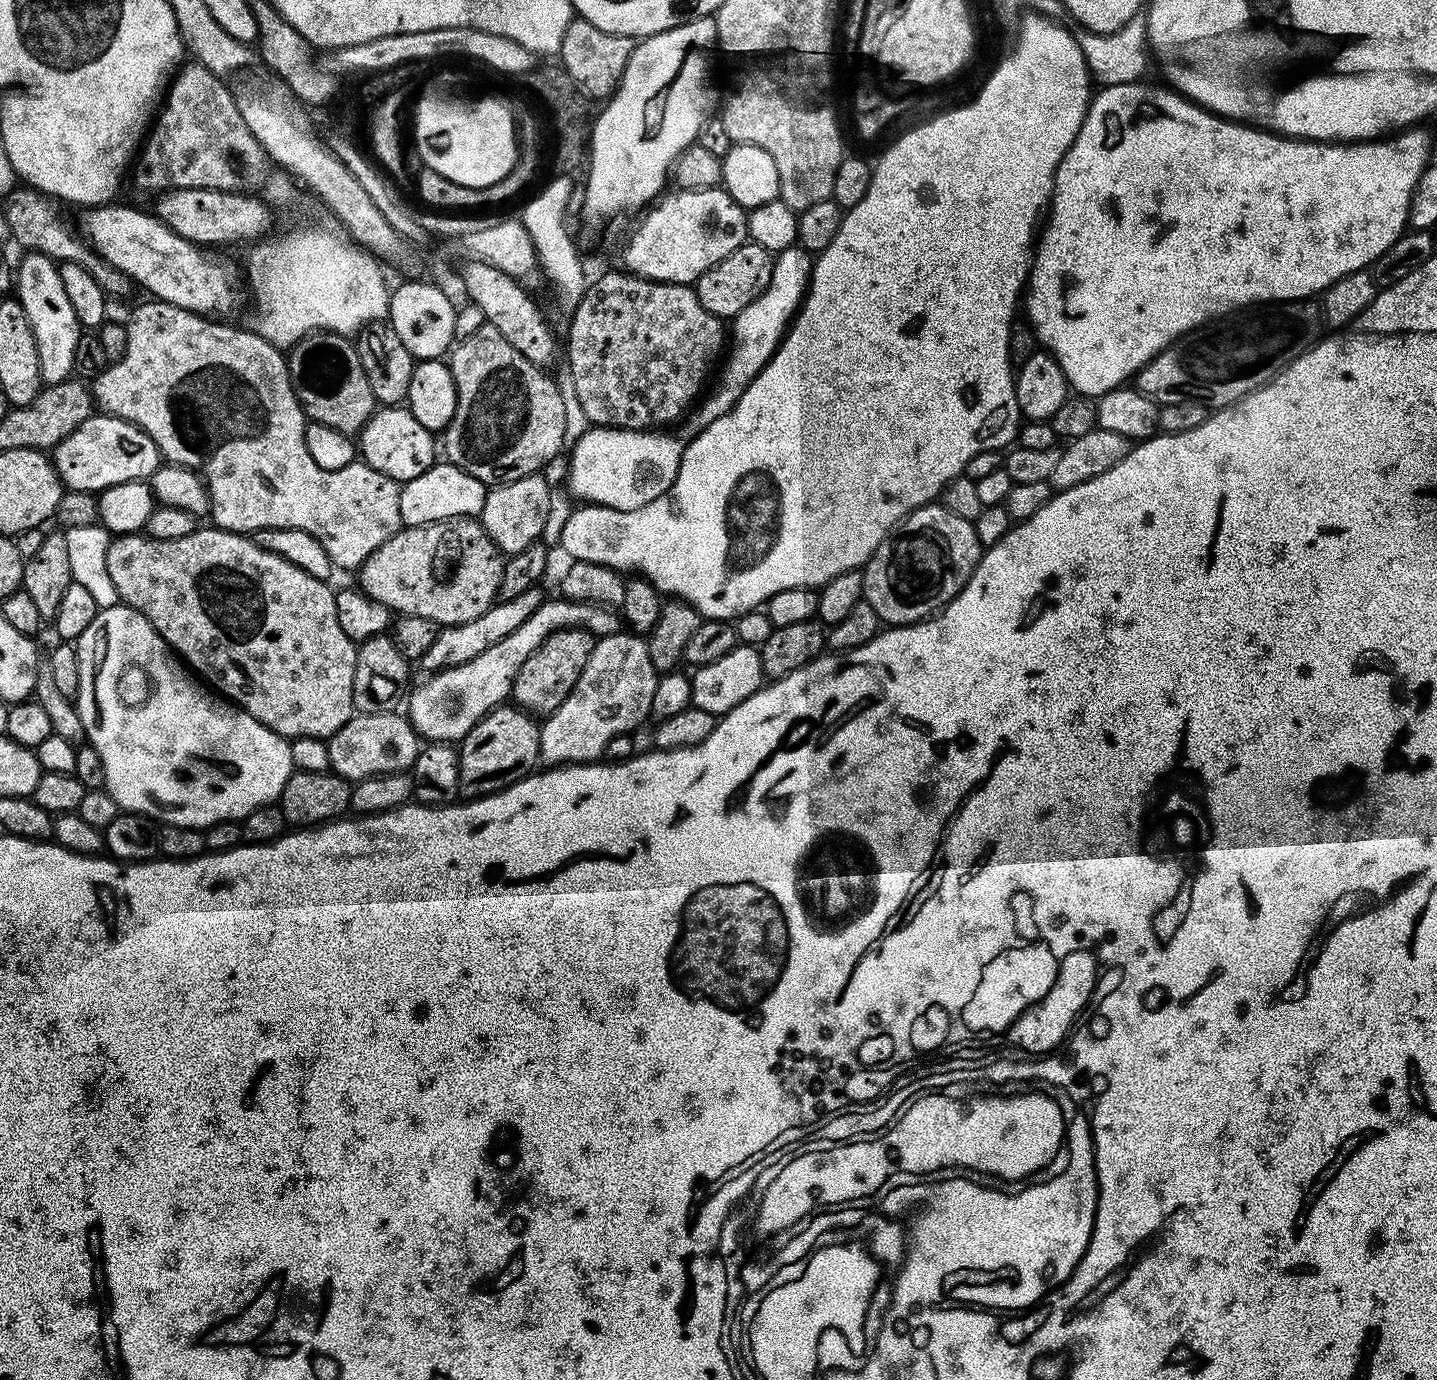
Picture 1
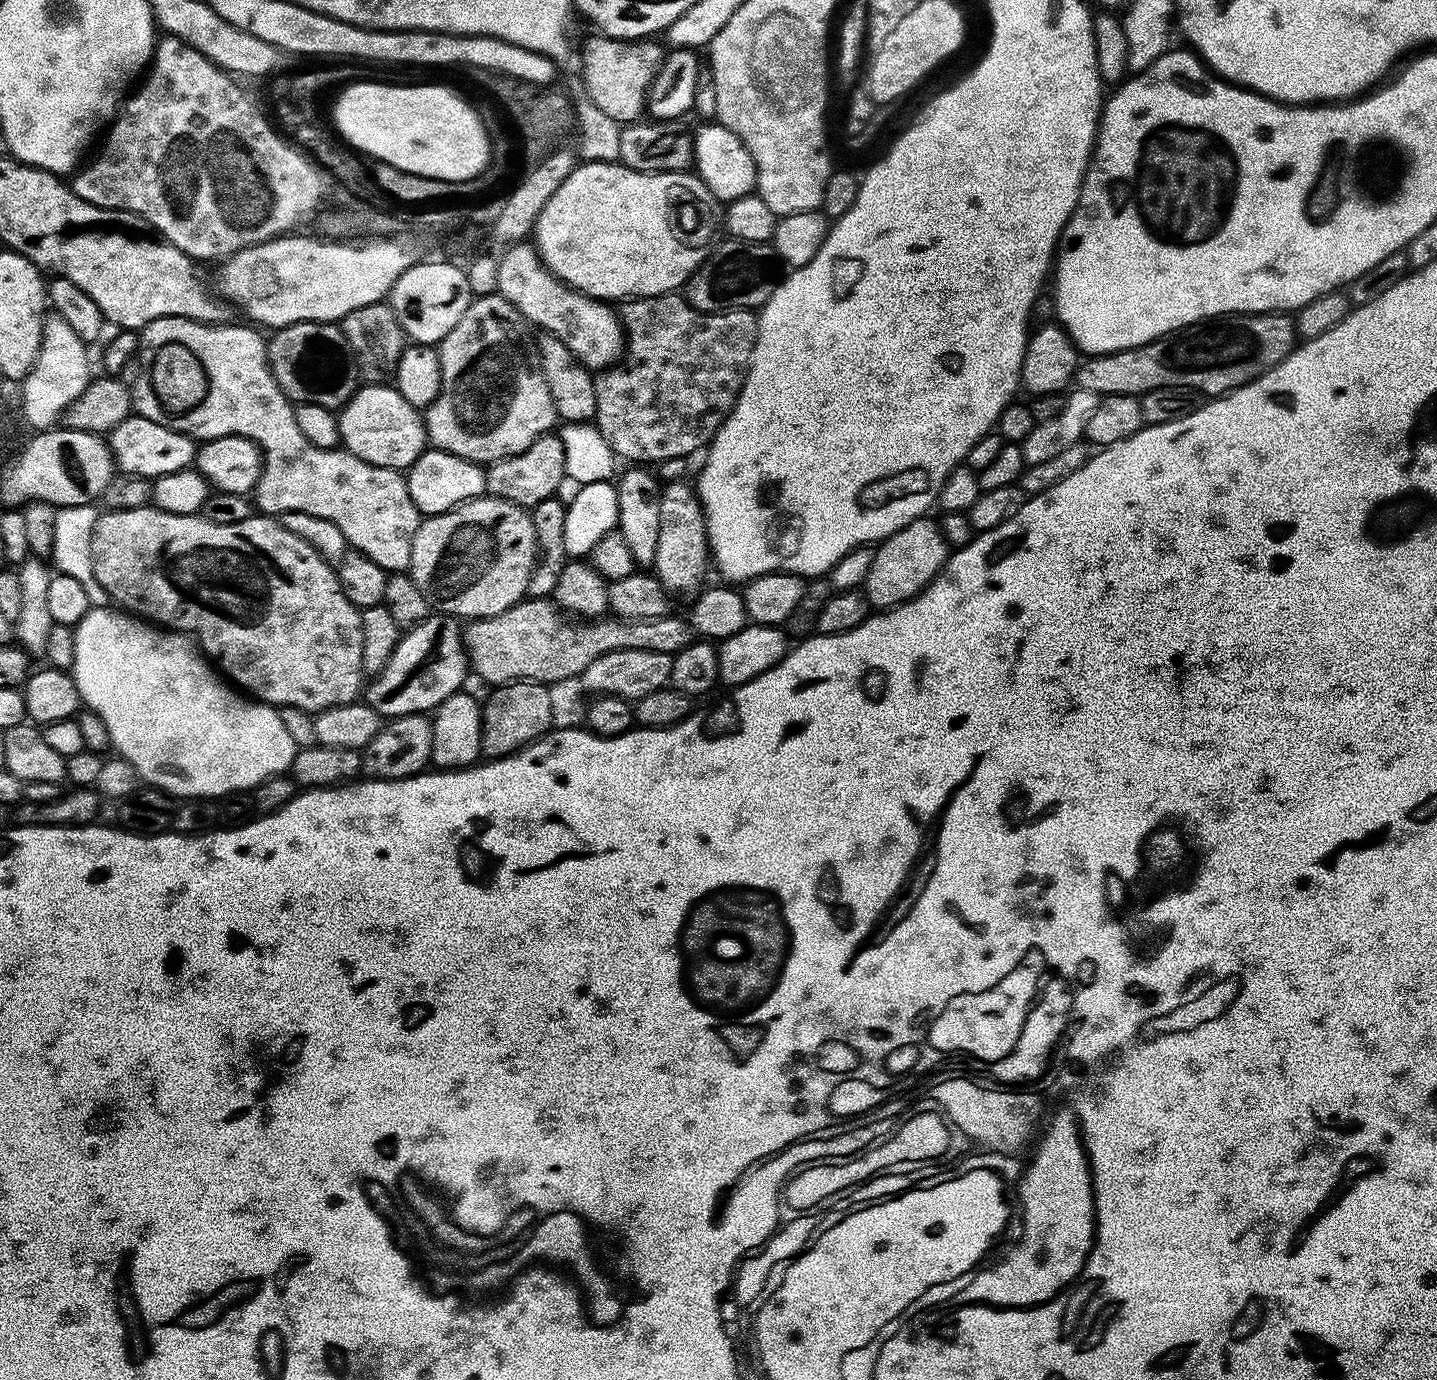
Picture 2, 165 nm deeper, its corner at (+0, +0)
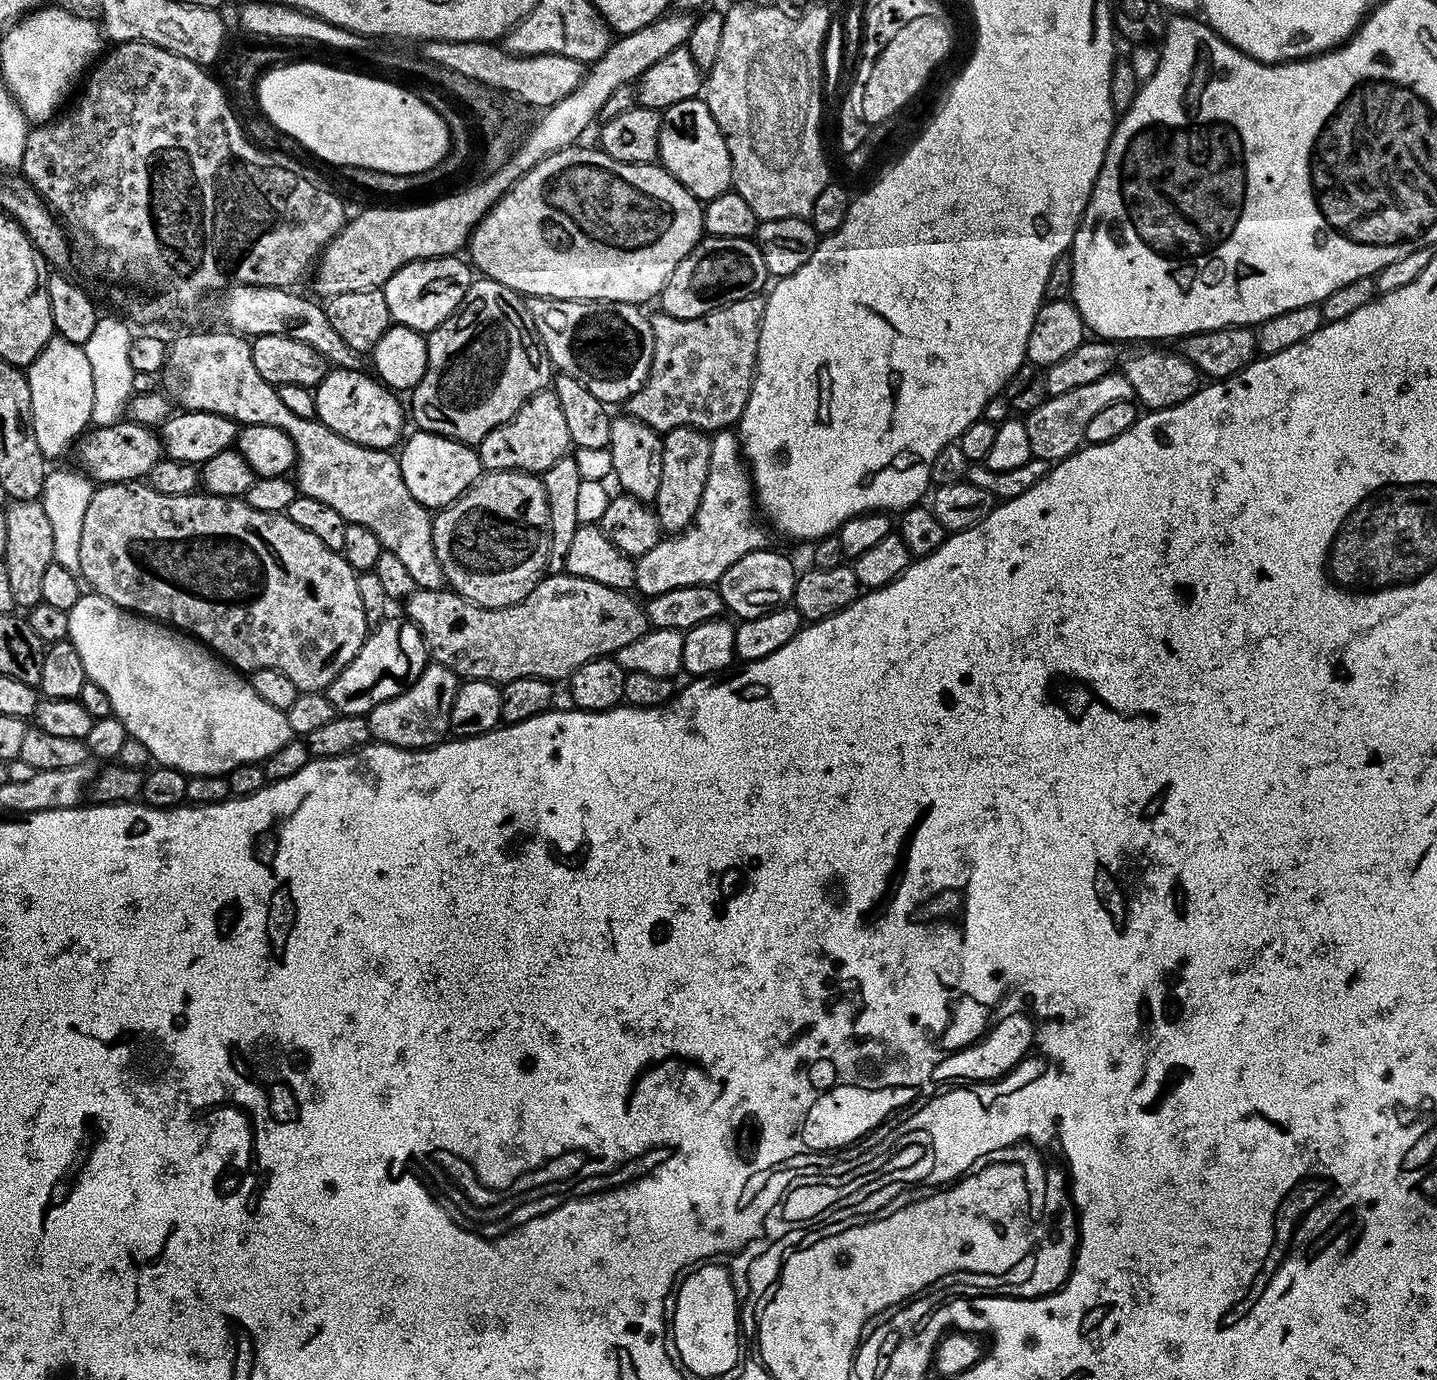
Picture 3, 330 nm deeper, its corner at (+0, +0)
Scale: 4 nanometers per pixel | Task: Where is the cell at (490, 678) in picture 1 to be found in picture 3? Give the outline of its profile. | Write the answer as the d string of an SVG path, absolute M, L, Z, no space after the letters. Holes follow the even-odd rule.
M732 430L717 432L712 436L710 474L706 474L706 490L702 490L698 514L694 514L689 528L661 538L654 550L638 557L635 591L647 598L682 586L719 585L722 574L726 574L738 558L769 547L767 531L769 529L758 519L752 478L740 450L739 435Z

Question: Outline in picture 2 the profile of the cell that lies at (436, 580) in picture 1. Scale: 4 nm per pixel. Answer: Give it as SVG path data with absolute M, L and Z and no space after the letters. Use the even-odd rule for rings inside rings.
M485 494L450 512L421 519L408 572L437 613L483 618L502 614L525 599L537 559L529 509Z

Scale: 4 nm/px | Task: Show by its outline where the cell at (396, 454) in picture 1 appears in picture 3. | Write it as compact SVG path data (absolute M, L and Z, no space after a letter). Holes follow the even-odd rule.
M333 367L324 375L324 381L316 385L314 395L315 419L321 420L334 430L334 434L350 442L367 448L392 450L405 435L406 408L400 405L401 397L393 389L384 387L375 375L367 376L364 370Z

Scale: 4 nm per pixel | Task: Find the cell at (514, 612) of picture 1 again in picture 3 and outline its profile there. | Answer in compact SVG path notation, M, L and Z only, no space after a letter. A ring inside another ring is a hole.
M389 615L373 627L364 639L362 650L354 654L354 662L350 662L350 666L346 666L346 670L342 670L334 682L330 682L326 695L339 715L367 716L374 706L407 690L430 663L428 647L418 626L414 626L403 615L400 616Z

